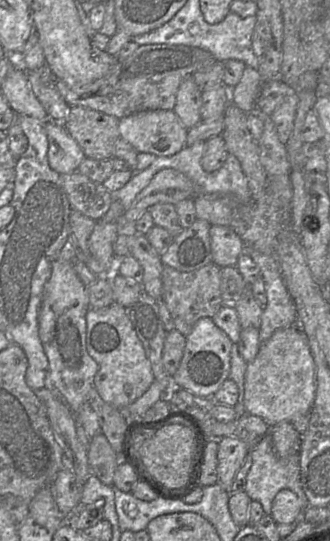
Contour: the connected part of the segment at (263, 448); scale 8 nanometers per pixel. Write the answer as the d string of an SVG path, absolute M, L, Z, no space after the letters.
M269 435L264 436L251 449L252 465L246 477L245 492L252 501L259 502L265 514L270 515L276 494L282 489L293 491L302 501L302 510L309 507L300 480L300 453L281 458L273 450Z

